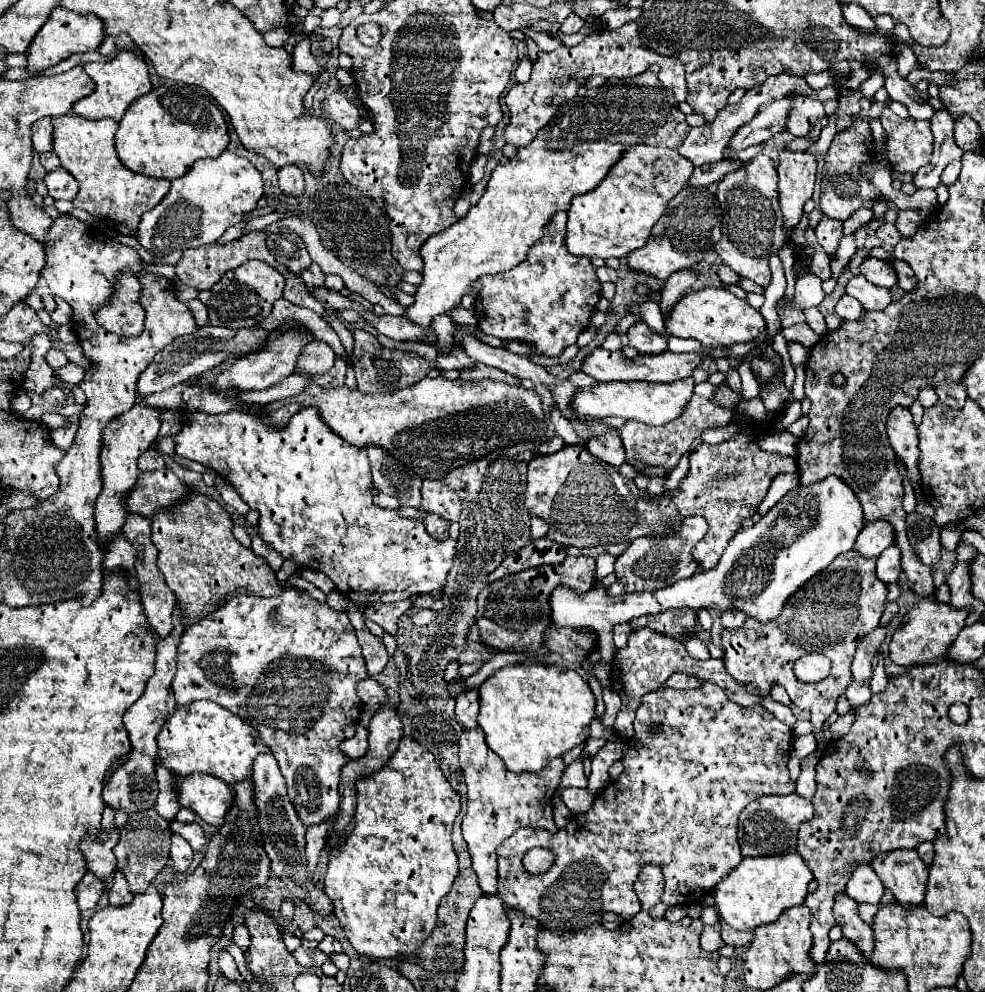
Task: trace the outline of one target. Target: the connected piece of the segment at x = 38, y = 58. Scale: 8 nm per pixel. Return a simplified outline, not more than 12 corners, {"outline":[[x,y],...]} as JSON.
{"outline":[[54,8],[26,50],[26,70],[96,50],[104,24],[94,14]]}

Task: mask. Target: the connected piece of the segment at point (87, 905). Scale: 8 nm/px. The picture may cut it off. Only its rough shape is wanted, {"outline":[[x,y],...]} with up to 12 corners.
{"outline":[[86,874],[76,886],[76,900],[82,912],[98,904],[104,882]]}

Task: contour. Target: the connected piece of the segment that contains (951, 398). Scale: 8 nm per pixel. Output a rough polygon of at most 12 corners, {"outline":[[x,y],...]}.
{"outline":[[940,384],[936,394],[950,408],[962,408],[966,388],[958,384]]}

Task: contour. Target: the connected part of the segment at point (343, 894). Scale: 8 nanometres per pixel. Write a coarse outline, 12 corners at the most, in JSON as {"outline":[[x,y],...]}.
{"outline":[[402,738],[356,784],[324,892],[368,960],[432,934],[460,812]]}

